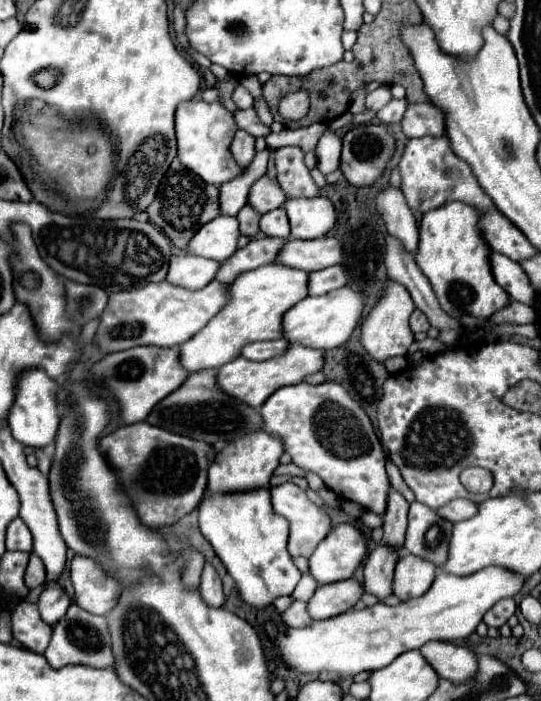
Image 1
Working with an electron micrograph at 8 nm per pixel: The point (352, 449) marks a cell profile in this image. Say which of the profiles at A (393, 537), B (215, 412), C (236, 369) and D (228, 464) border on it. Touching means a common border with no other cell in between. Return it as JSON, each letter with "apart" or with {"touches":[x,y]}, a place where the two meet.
{"A":{"touches":[387,502]},"B":{"touches":[261,416]},"C":{"touches":[278,389]},"D":{"touches":[277,436]}}

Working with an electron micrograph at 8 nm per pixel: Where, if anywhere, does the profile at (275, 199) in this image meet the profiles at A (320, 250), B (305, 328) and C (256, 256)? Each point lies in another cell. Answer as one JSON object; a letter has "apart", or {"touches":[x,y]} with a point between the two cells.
{"A":"apart","B":"apart","C":"apart"}

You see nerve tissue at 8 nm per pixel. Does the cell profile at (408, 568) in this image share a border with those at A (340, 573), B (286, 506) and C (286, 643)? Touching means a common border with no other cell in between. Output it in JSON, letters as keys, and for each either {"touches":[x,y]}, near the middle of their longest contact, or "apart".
{"A":"apart","B":"apart","C":{"touches":[424,592]}}

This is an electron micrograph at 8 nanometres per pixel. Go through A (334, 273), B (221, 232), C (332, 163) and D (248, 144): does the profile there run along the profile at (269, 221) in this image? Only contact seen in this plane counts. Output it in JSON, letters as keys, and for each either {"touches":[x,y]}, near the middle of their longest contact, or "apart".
{"A":"apart","B":"apart","C":"apart","D":"apart"}

